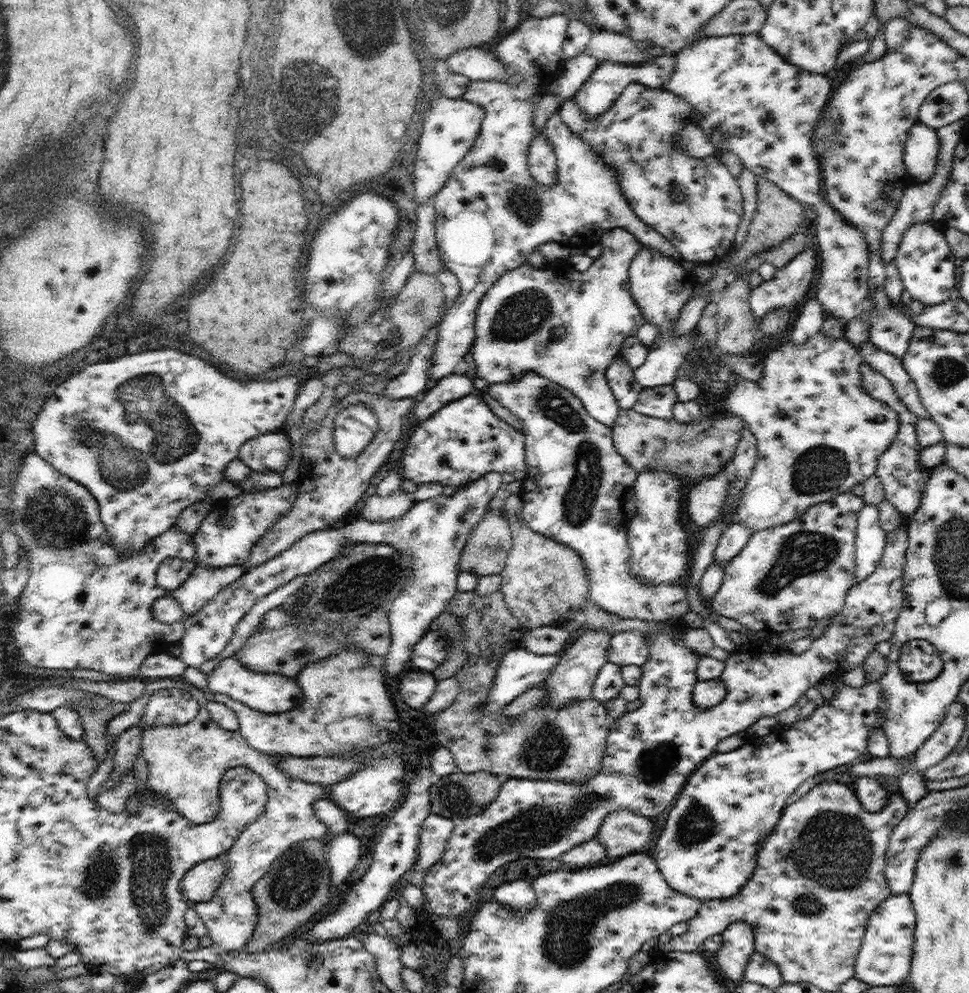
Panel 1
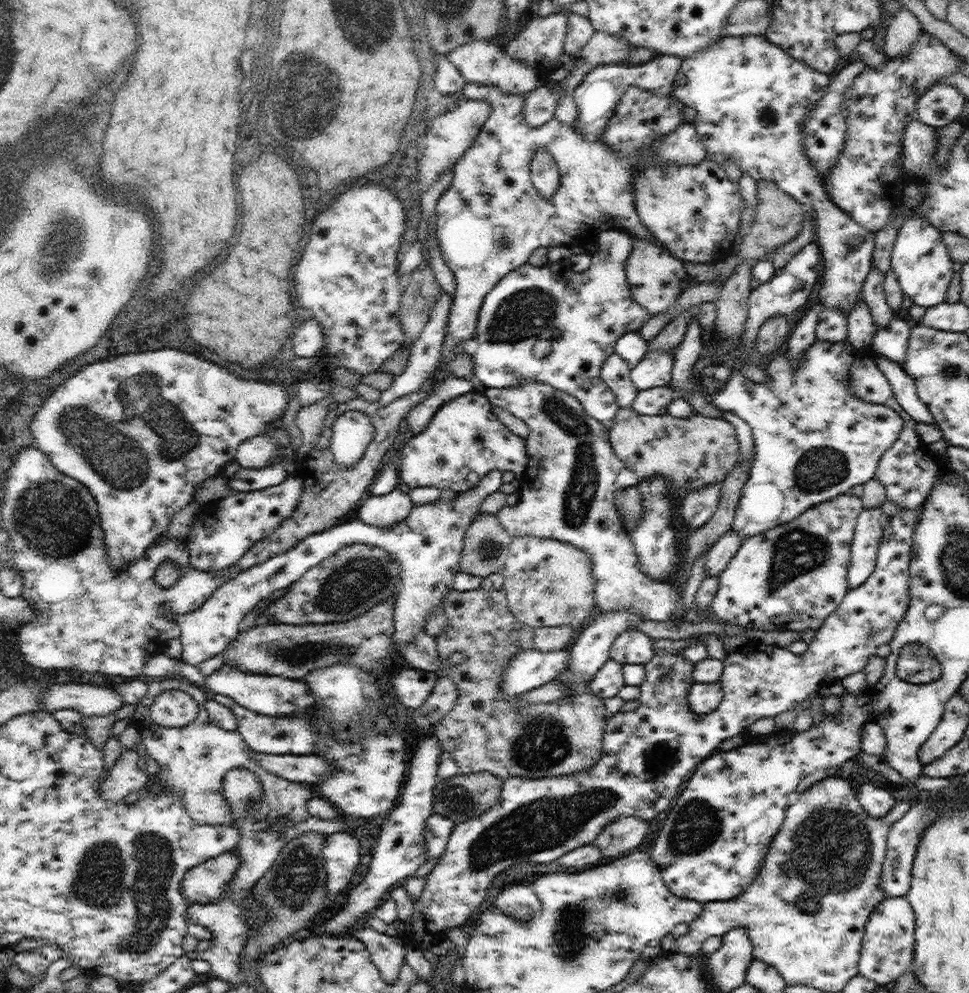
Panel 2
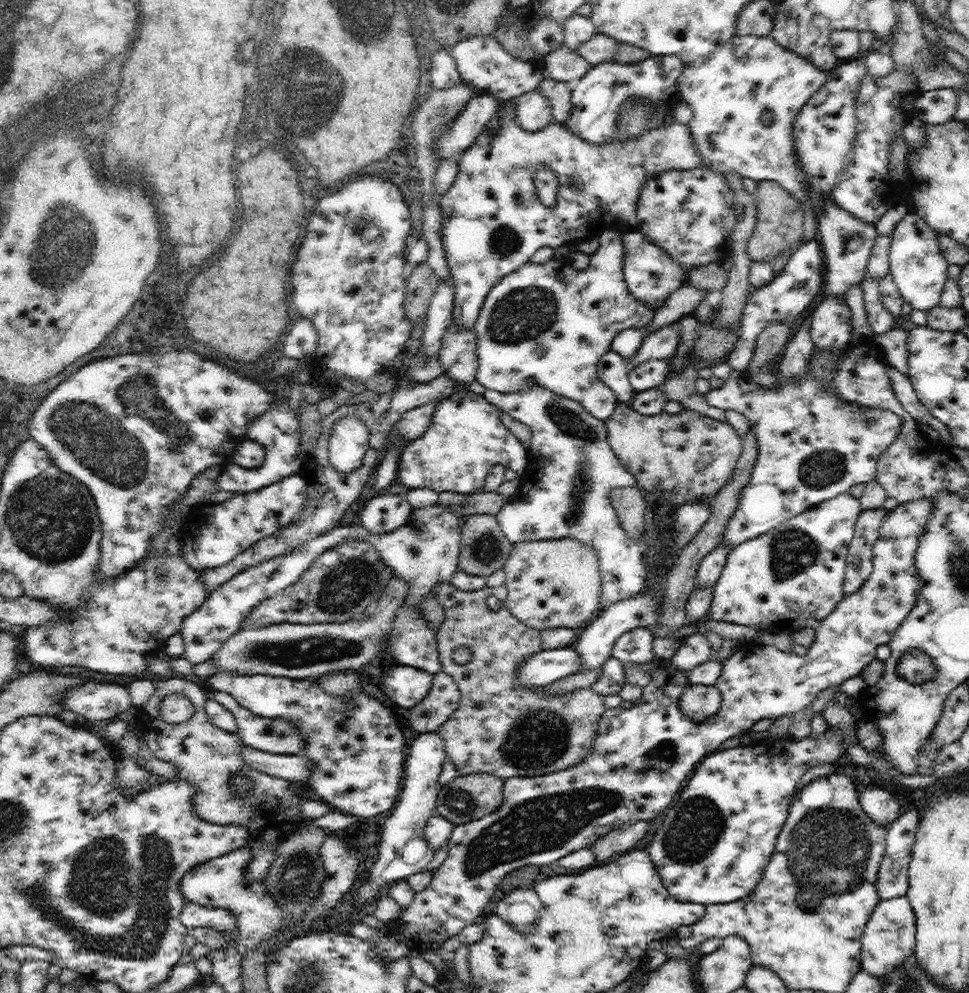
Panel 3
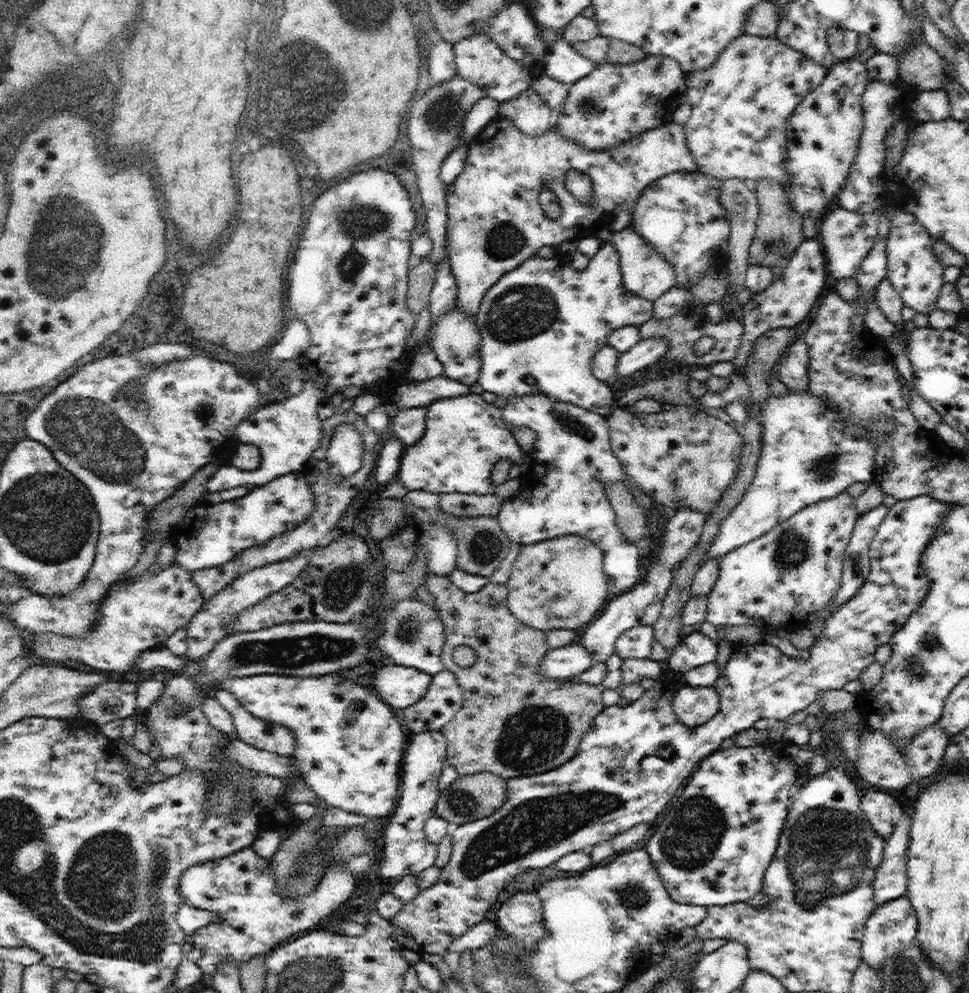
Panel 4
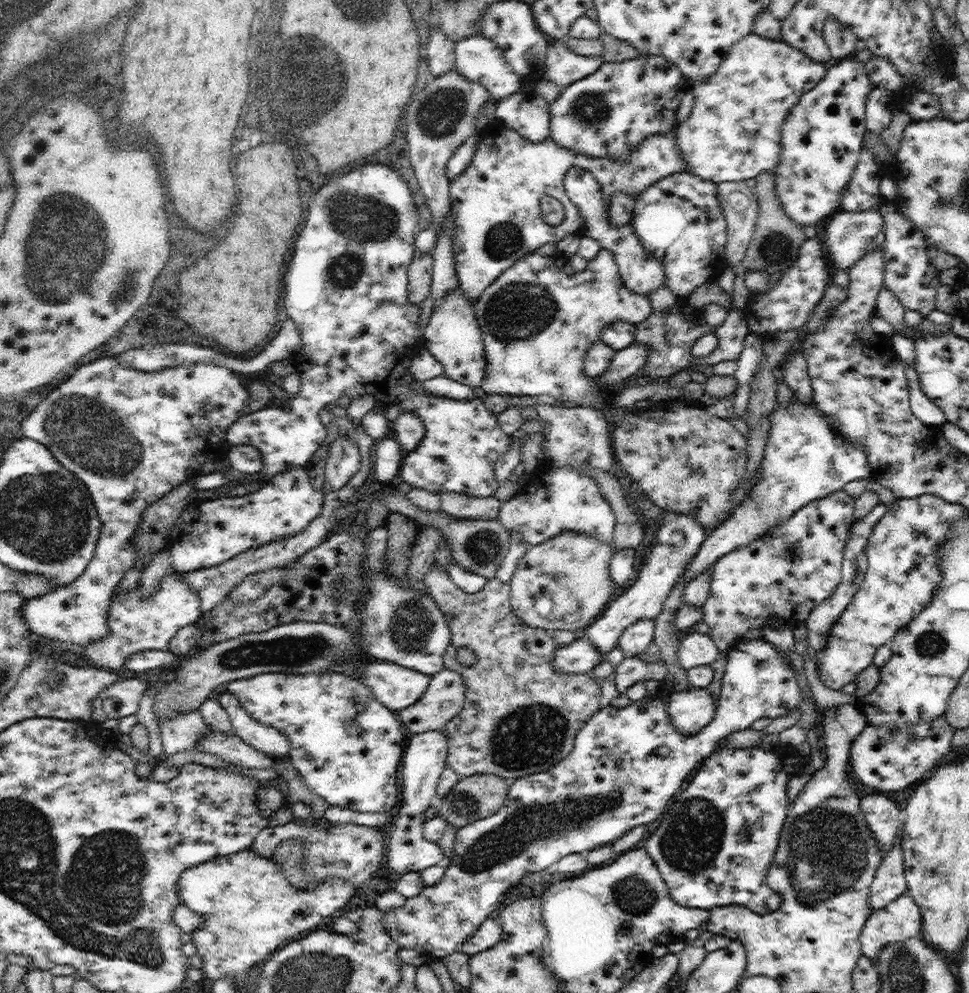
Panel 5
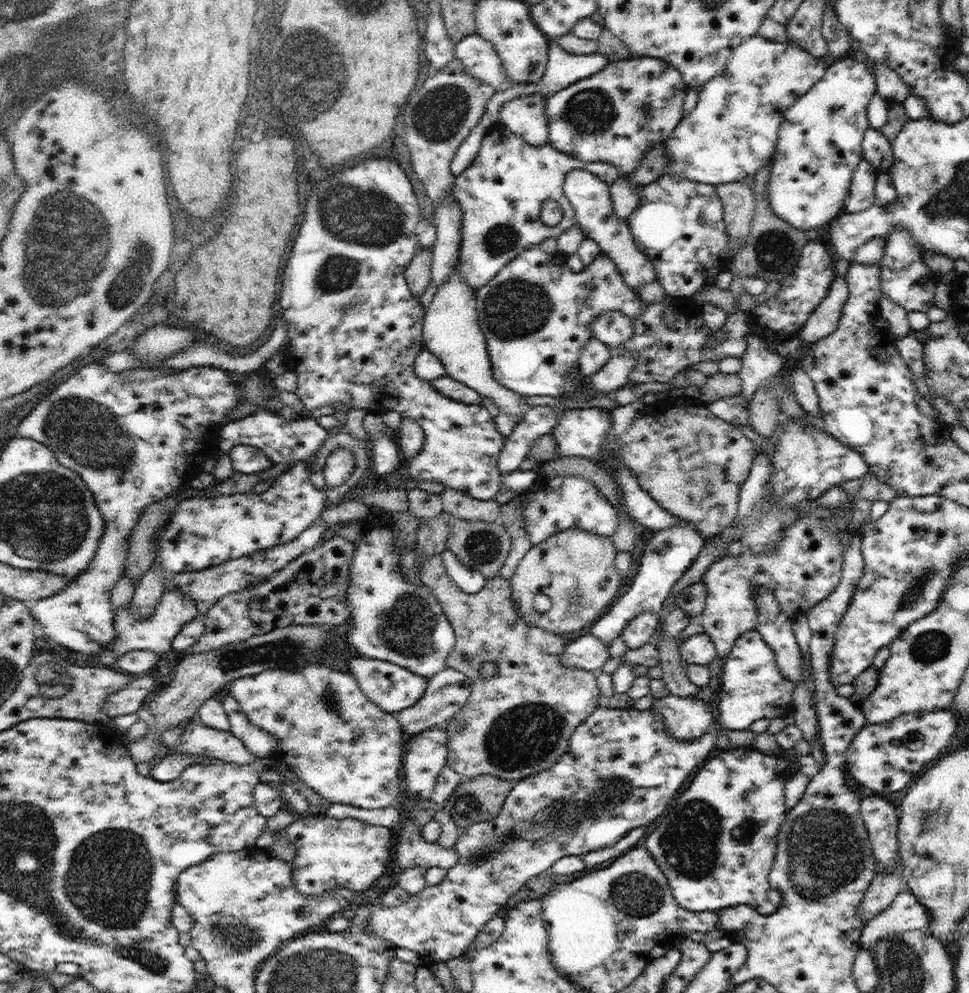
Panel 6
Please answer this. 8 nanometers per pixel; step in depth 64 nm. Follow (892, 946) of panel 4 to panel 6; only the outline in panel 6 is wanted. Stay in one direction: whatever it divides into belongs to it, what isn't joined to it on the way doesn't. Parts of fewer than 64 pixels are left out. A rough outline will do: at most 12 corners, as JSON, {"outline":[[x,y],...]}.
{"outline":[[909,890],[865,922],[871,952],[895,934],[927,930],[931,914]]}

